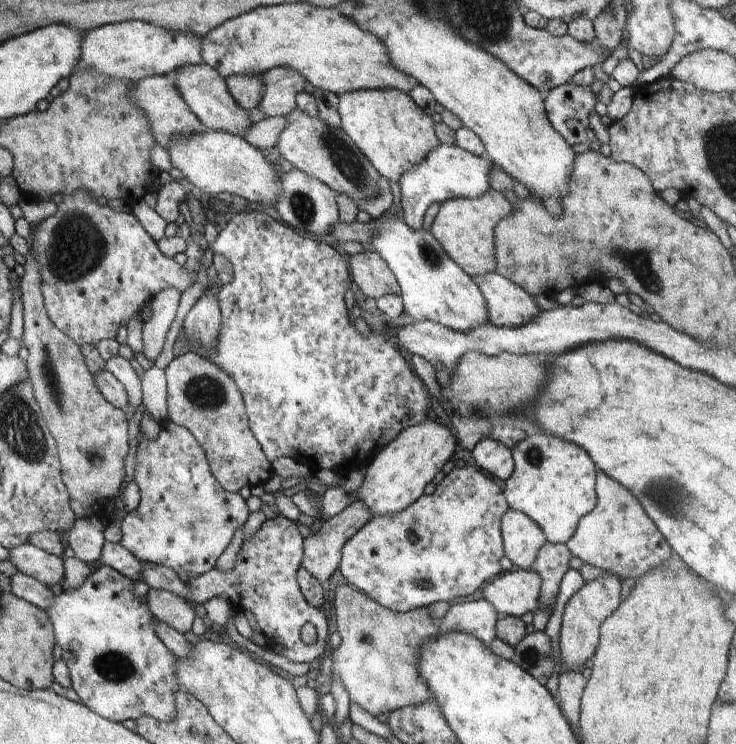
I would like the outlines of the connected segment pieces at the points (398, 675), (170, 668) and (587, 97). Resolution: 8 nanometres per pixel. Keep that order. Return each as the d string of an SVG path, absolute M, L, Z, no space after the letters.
M342 583L335 589L334 612L341 643L328 657L332 660L332 674L340 676L350 701L377 717L432 699L417 671L421 644L439 634L438 623L434 622L427 607L393 611L352 585Z
M104 565L89 574L86 582L69 591L55 590L49 614L55 642L62 648L64 662L68 665L71 687L90 709L115 723L127 718L134 721L148 716L169 723L177 717L175 694L181 690L177 679L177 658L158 638L153 629L155 616L147 607L147 599L133 593L133 582L114 567Z
M572 82L557 86L545 96L546 118L573 148L578 149L588 141L590 112L594 112L598 96L590 87Z

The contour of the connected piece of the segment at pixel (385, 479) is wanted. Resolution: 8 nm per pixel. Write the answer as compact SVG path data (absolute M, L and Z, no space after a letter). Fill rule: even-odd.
M430 417L406 427L393 441L383 446L367 465L366 479L353 497L360 499L373 517L399 513L424 495L426 484L432 482L442 466L451 460L456 443L454 432Z

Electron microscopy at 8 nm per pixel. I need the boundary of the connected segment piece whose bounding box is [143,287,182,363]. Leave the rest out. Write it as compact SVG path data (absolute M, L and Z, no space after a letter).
M168 287L153 296L151 300L152 316L143 323L143 354L149 362L155 362L162 347L170 324L176 318L176 310L182 293Z

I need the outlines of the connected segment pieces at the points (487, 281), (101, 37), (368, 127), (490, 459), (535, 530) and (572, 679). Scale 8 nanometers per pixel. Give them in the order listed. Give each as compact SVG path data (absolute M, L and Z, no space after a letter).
M491 272L472 278L484 295L490 324L519 327L541 313L533 296L501 274Z
M124 21L85 31L81 60L73 72L94 69L119 79L141 81L146 77L167 75L183 66L202 62L201 37L190 29L171 31L144 21Z
M396 89L369 91L352 91L338 95L338 112L341 116L341 129L351 138L351 141L364 153L372 166L392 182L408 171L414 170L441 142L435 133L435 122L410 98L409 94Z
M482 439L471 451L474 462L496 478L506 480L514 472L511 450L497 440Z
M508 509L501 518L503 549L514 569L530 571L537 552L547 542L545 532L527 515Z
M570 671L559 676L559 689L557 702L563 715L572 725L579 724L581 711L581 698L587 679L581 672Z

